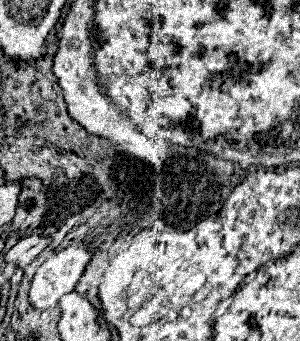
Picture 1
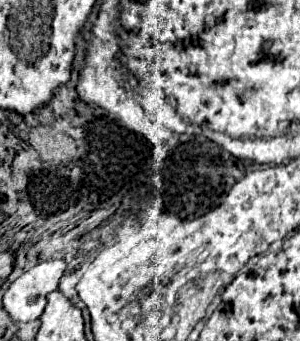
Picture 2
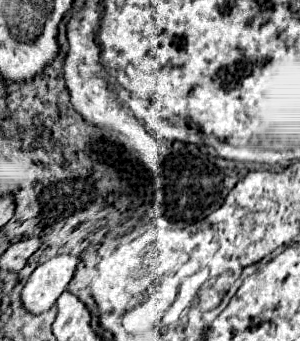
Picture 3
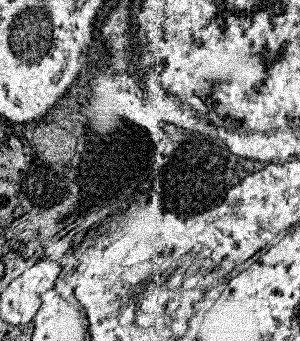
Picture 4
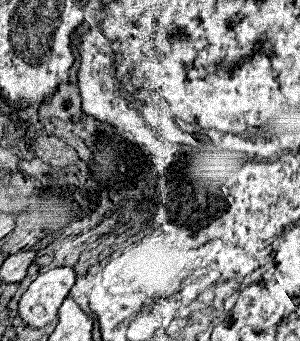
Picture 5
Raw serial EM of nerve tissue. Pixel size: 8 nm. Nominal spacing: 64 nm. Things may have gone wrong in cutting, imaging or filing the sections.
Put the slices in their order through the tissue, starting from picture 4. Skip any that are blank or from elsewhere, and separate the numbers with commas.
4, 2, 5, 3, 1

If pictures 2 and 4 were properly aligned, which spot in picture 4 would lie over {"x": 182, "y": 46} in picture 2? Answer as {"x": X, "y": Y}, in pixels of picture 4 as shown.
{"x": 182, "y": 46}

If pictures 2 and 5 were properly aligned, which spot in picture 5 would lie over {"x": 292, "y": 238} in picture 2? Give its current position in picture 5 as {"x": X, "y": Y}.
{"x": 286, "y": 230}

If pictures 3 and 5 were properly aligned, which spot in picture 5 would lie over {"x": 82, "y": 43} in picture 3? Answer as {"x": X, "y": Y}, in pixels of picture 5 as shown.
{"x": 88, "y": 51}

